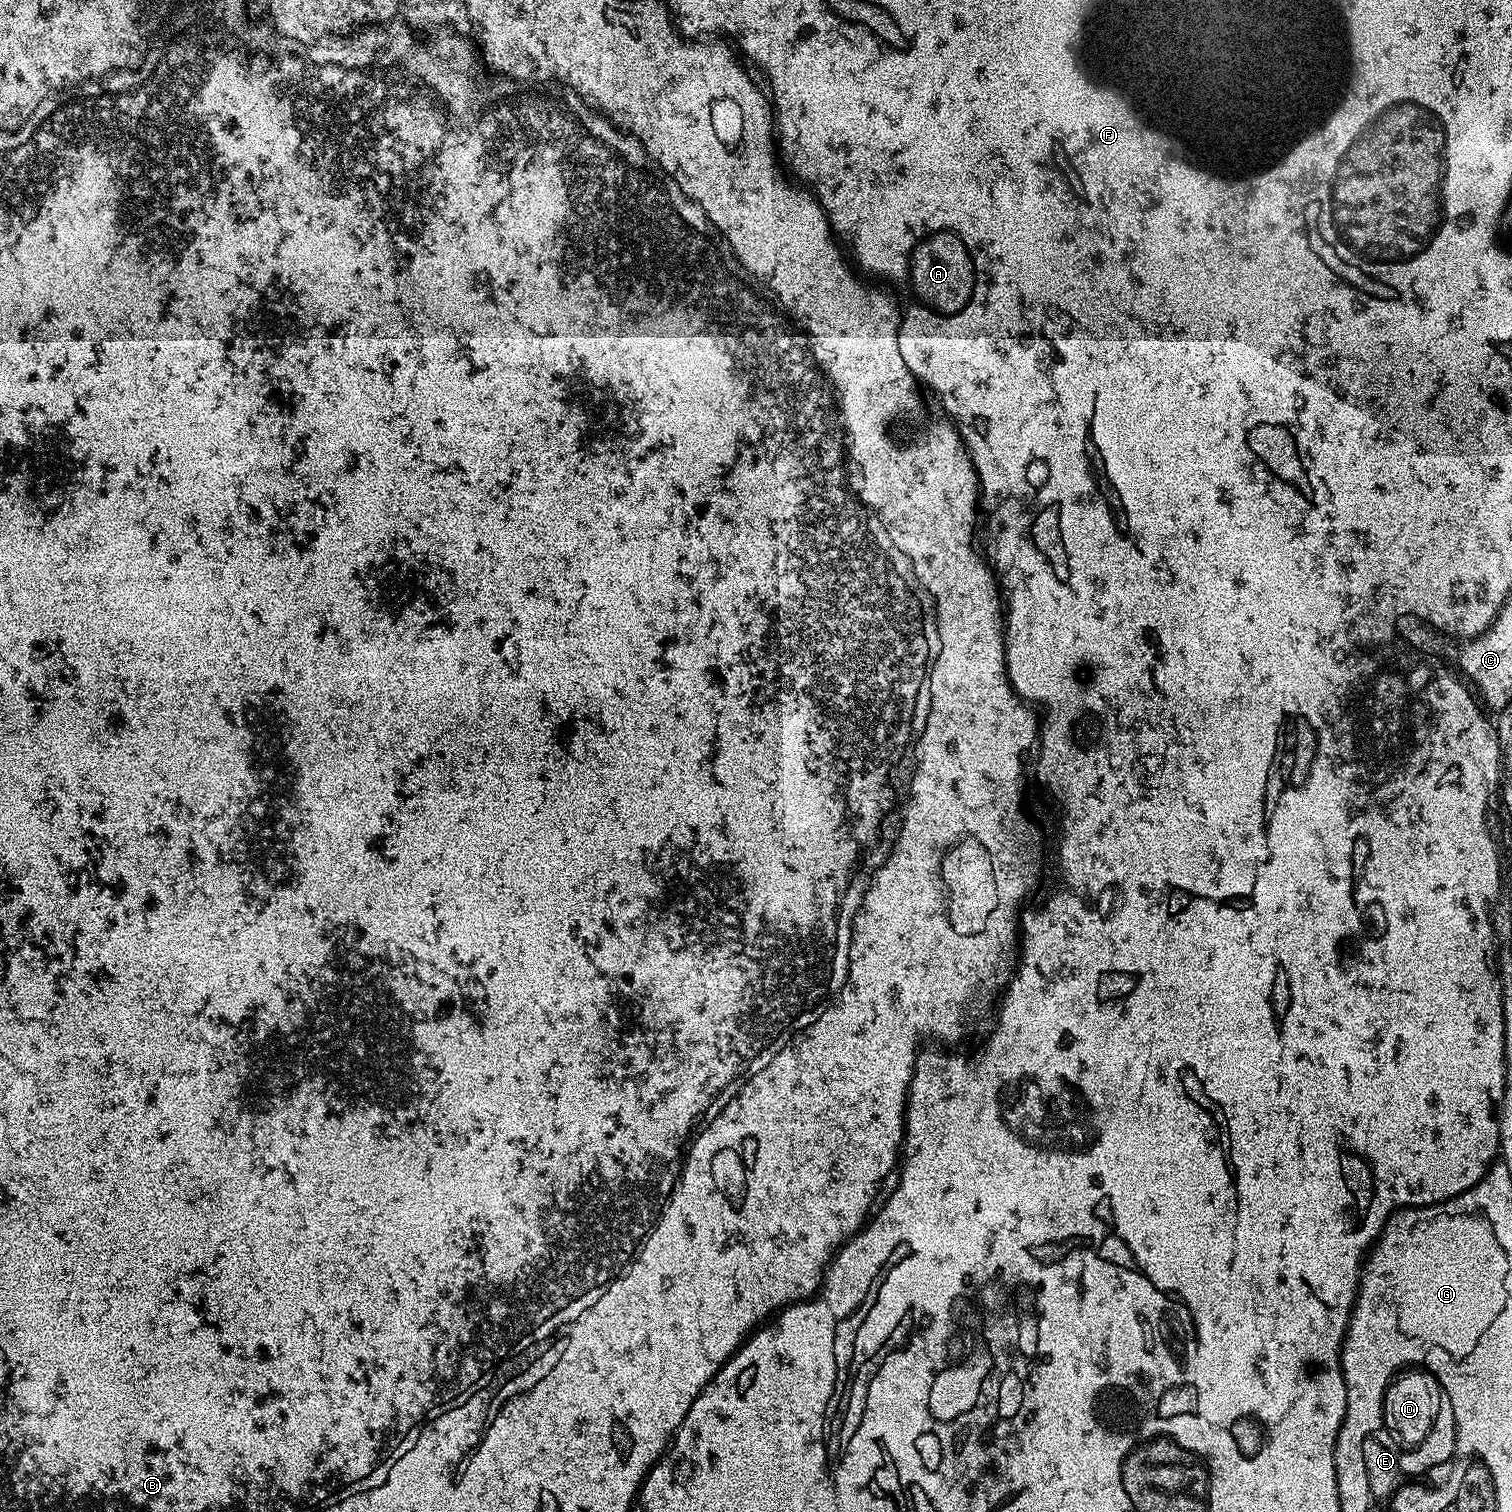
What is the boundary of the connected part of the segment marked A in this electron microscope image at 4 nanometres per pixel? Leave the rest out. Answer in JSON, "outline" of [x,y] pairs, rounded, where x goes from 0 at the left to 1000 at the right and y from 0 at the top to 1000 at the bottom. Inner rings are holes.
{"outline":[[[619,153],[609,159],[602,170],[601,187],[608,200],[617,206],[630,209],[643,198],[646,179],[640,164],[630,153]]]}

